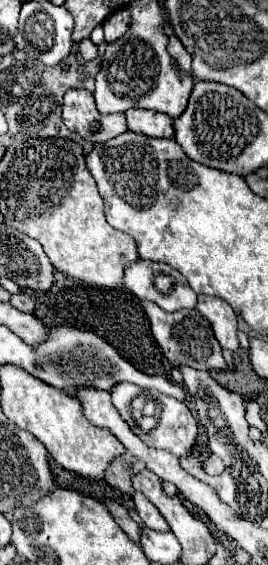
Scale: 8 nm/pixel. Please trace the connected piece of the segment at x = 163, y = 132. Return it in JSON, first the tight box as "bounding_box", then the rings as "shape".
{"bounding_box":[124,108,174,138],"shape":[[[130,108],[124,112],[128,120],[128,128],[132,132],[140,132],[152,138],[174,138],[174,126],[172,118],[168,114],[156,112],[156,110],[142,110],[142,108]]]}

